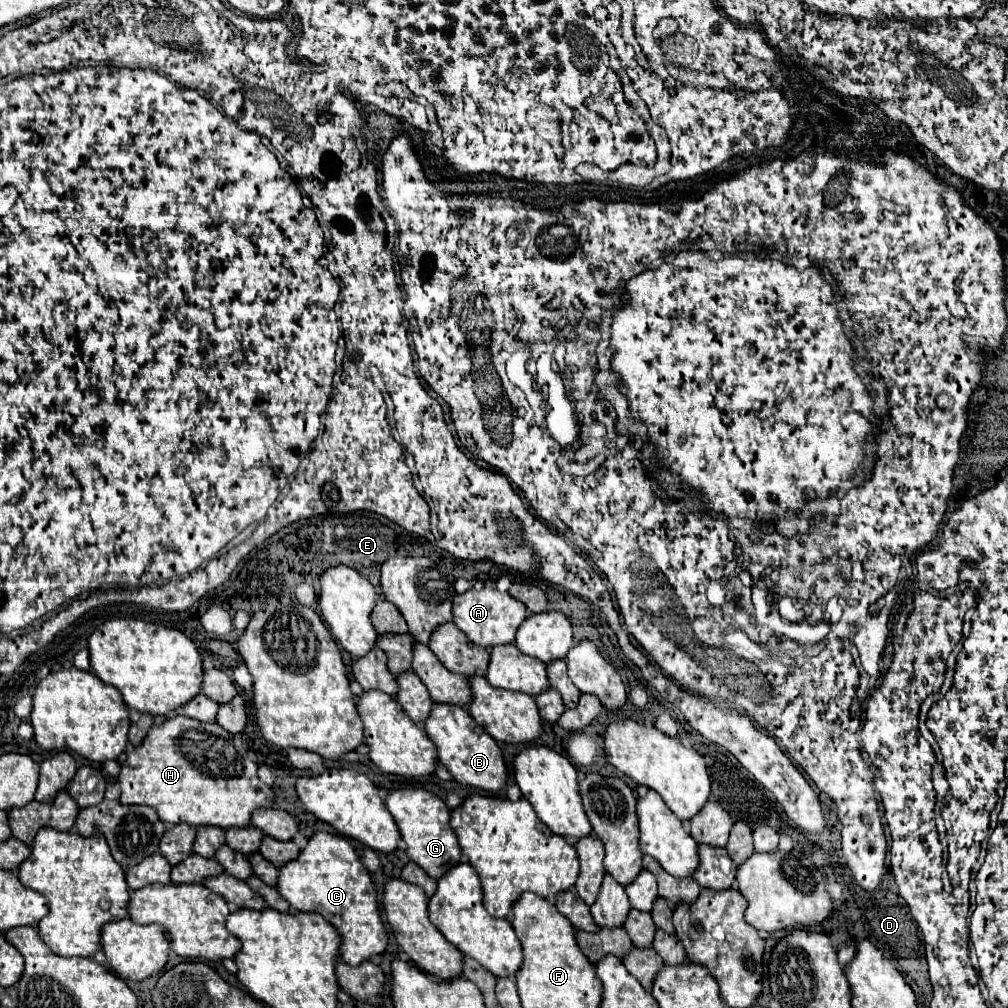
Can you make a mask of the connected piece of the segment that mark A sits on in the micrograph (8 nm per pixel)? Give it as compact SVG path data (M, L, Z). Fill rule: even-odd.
M488 585L482 587L480 591L470 589L464 595L456 595L452 613L454 613L456 627L464 631L468 641L484 649L514 643L516 629L526 619L526 607L522 607L522 603L518 603L510 593L500 593L496 587L488 587Z

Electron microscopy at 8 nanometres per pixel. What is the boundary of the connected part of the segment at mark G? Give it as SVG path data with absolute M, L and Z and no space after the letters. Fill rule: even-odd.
M394 789L386 797L386 807L402 833L406 855L418 863L432 879L440 879L450 867L460 861L460 845L450 827L450 811L442 799L426 789Z

